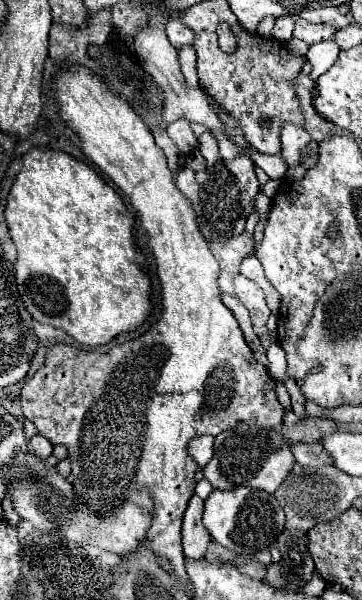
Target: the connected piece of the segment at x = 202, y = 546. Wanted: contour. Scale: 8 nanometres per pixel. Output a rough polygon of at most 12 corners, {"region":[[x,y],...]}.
{"region":[[192,495],[182,519],[184,555],[200,561],[210,543],[204,501]]}

